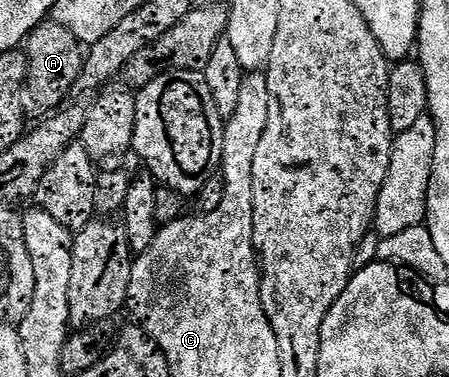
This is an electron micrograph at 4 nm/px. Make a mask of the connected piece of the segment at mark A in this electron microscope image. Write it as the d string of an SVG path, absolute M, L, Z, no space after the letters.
M48 18L27 35L25 55L27 81L23 84L24 113L47 111L50 113L58 109L68 99L66 96L72 95L77 78L81 74L85 55L84 45L80 44L77 38L73 38L73 34L65 30L65 26L61 26L53 18Z

